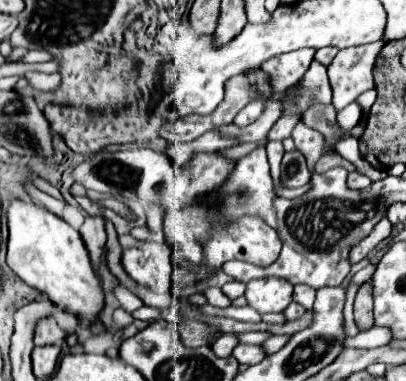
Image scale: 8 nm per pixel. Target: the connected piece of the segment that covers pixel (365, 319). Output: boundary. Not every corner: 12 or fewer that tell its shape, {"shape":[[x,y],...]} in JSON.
{"shape":[[361,284],[355,298],[357,328],[373,328],[373,286]]}

